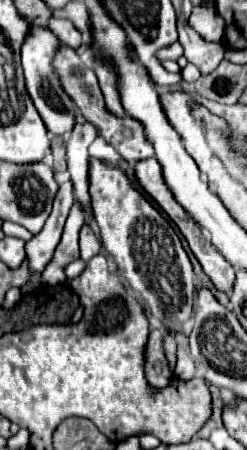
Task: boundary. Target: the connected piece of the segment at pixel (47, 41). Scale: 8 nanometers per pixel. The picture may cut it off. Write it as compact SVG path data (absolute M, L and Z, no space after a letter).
M33 26L29 36L25 38L25 46L21 48L21 60L23 60L23 70L25 70L25 86L27 92L47 128L47 132L55 134L55 136L63 136L67 132L73 130L75 126L75 104L73 100L65 94L65 90L61 88L59 76L53 68L53 58L57 54L57 50L61 48L61 40L47 28L47 26Z

